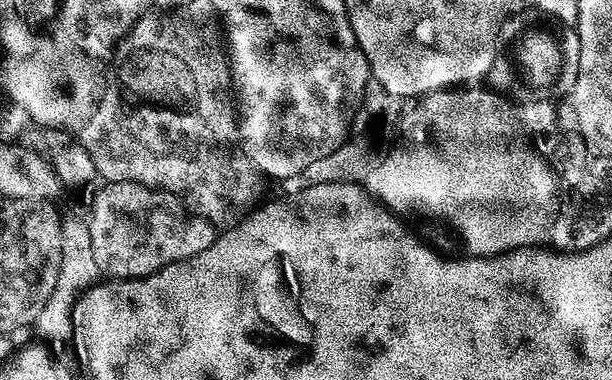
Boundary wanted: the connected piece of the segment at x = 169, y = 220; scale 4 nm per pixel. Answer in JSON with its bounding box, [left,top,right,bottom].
[86,182,216,279]

